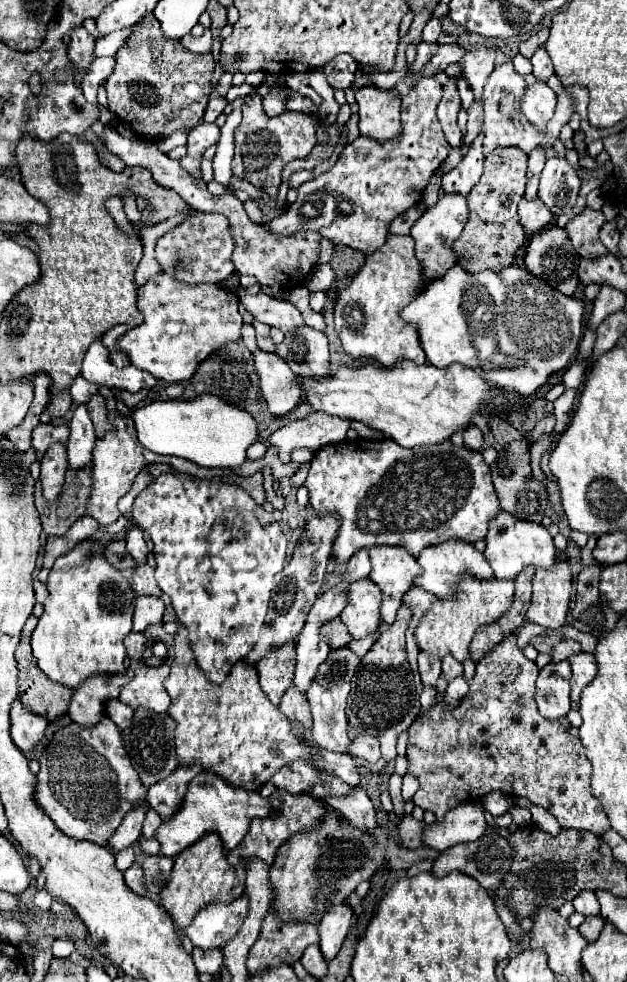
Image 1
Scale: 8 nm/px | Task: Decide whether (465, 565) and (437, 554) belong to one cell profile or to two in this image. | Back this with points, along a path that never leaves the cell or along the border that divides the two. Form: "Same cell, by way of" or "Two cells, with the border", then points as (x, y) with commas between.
Same cell, by way of (450, 562)

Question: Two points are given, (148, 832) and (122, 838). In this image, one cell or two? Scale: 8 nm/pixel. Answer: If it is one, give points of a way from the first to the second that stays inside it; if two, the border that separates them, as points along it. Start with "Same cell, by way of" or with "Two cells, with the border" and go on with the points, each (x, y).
Two cells, with the border (141, 837), (141, 830), (143, 827), (143, 822), (148, 807)

